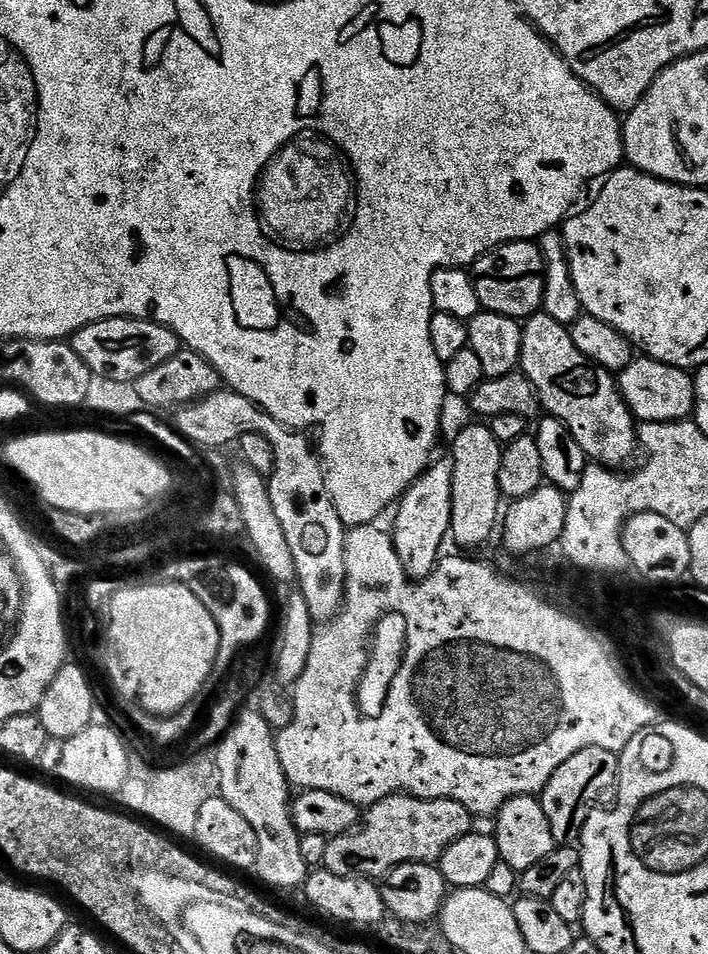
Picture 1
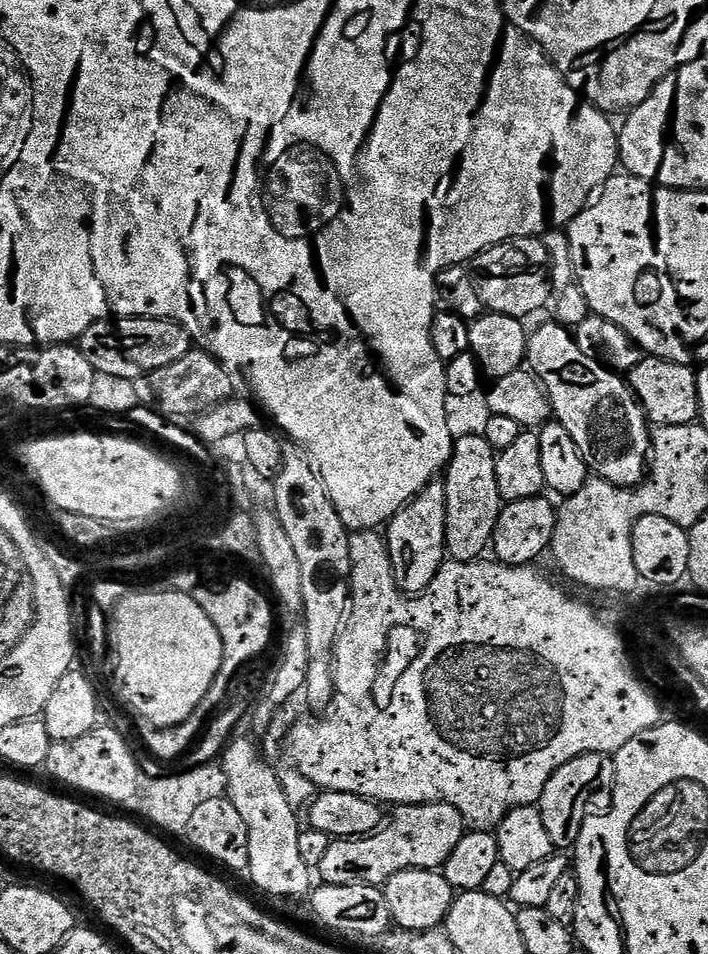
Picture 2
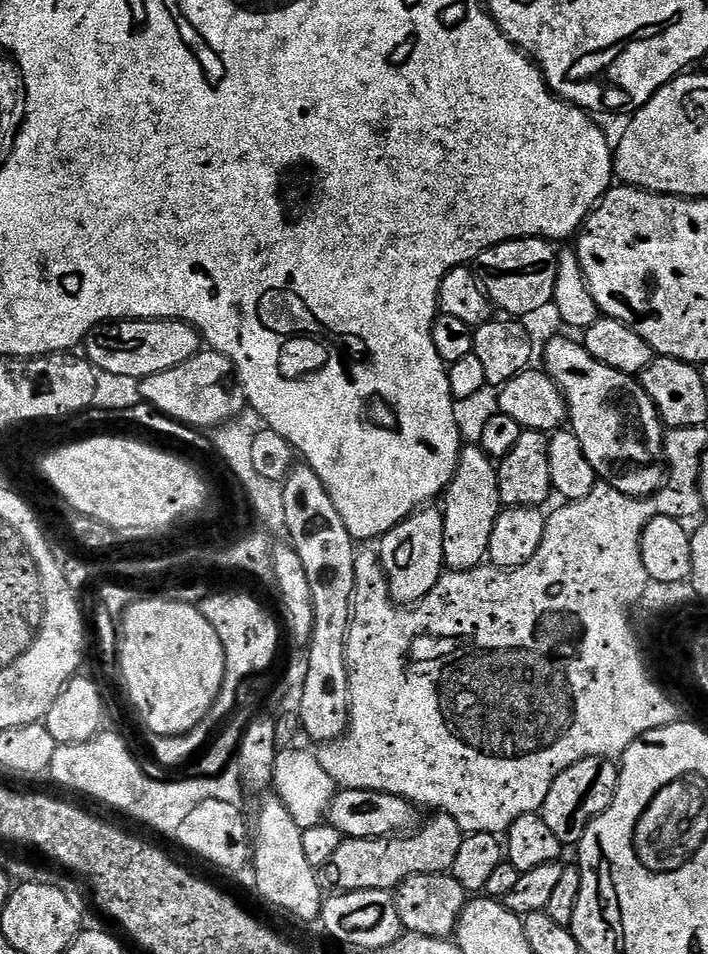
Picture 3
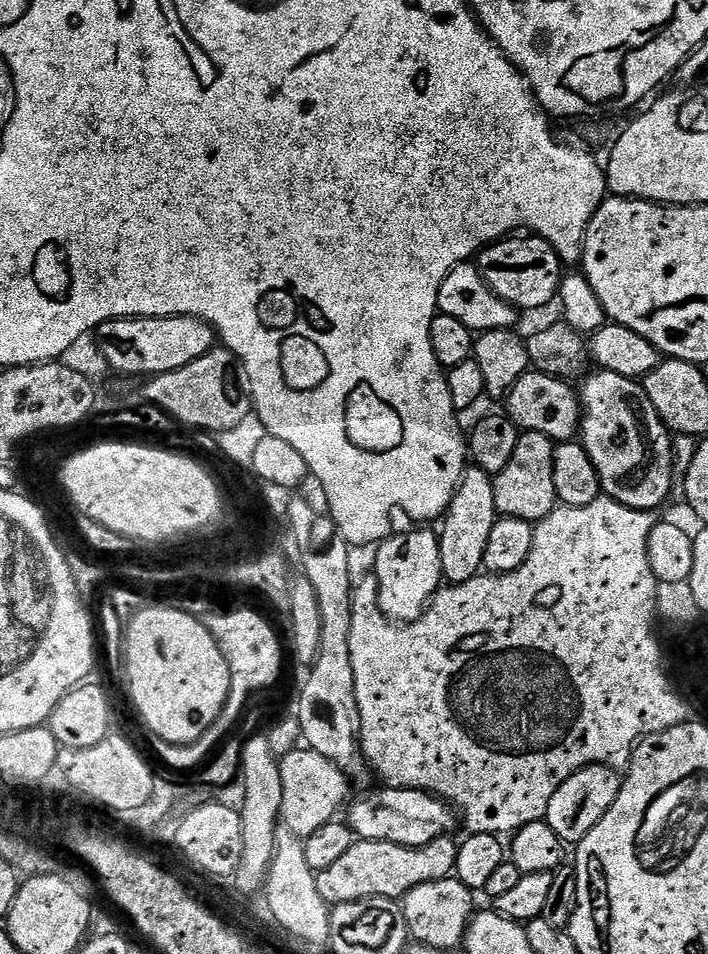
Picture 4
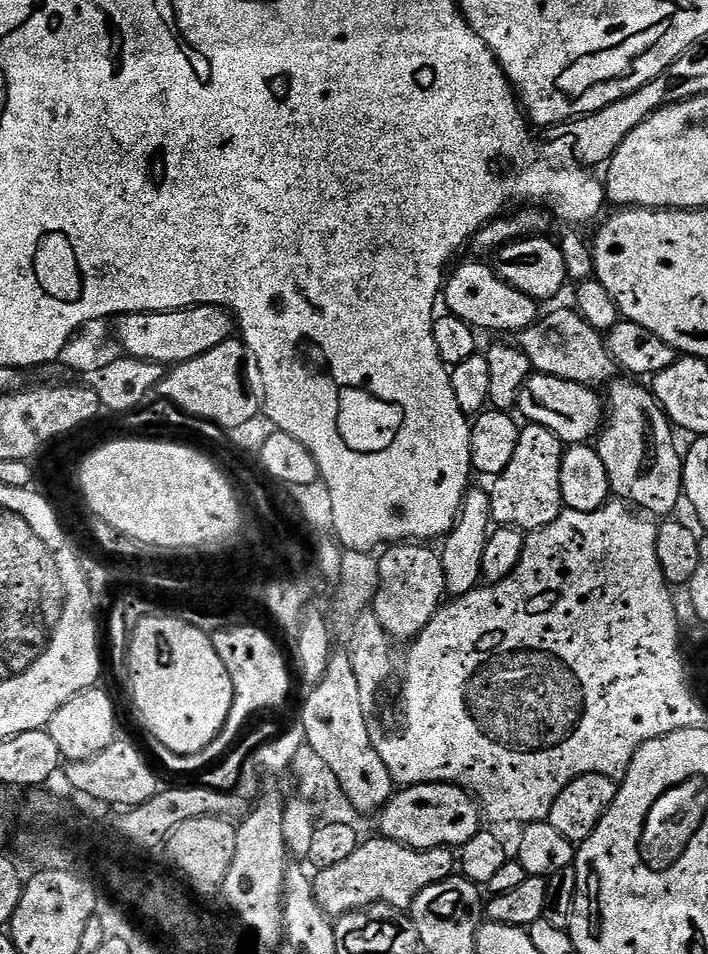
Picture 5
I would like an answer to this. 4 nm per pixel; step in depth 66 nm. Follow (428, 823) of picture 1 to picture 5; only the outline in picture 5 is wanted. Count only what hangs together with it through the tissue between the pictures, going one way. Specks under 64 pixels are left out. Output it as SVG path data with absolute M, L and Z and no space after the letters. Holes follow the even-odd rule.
M375 839L361 842L346 862L321 868L315 873L312 882L314 898L329 918L339 918L375 904L411 909L412 903L418 894L422 894L422 890L426 890L426 886L447 880L458 864L450 848L411 848L393 840Z

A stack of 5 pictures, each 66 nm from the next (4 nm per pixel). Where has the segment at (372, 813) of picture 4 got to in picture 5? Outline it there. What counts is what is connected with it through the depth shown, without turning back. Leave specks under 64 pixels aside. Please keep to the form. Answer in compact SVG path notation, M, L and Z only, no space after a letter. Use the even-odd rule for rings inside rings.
M410 784L401 787L378 813L379 835L411 848L459 849L481 831L482 813L472 793L457 784Z

